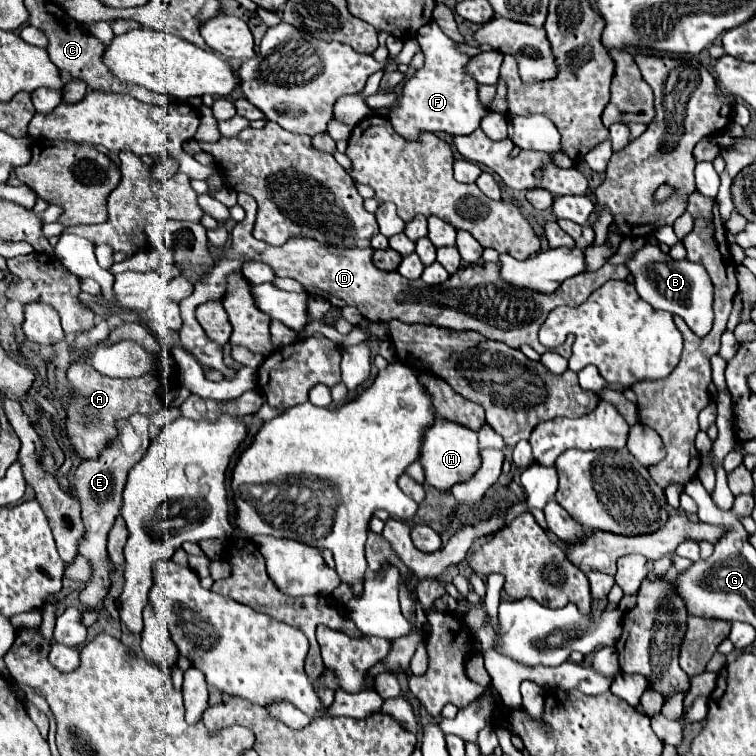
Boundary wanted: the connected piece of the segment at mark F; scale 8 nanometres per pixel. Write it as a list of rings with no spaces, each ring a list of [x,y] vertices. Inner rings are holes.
[[[434,21],[418,31],[418,43],[426,57],[426,65],[406,81],[398,107],[388,113],[388,119],[394,123],[394,129],[406,139],[416,139],[418,131],[468,135],[468,131],[474,131],[480,125],[480,119],[486,115],[486,107],[478,101],[476,95],[478,83],[464,73],[468,55],[456,51],[454,41],[444,35]]]

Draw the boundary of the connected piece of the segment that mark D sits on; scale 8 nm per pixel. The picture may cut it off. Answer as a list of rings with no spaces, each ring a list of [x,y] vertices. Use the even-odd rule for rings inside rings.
[[[238,193],[238,205],[246,211],[246,217],[232,229],[232,247],[224,251],[224,257],[228,259],[264,261],[274,269],[276,277],[292,277],[300,281],[308,295],[320,295],[332,301],[334,307],[354,305],[368,321],[374,323],[404,319],[404,323],[430,323],[454,331],[472,329],[488,339],[508,343],[514,349],[526,343],[536,353],[548,351],[538,341],[538,329],[552,309],[560,305],[578,307],[602,283],[610,279],[626,279],[630,275],[626,265],[606,263],[594,273],[580,273],[562,281],[558,291],[550,295],[538,295],[534,291],[522,291],[510,287],[508,283],[502,283],[502,279],[498,279],[498,263],[476,263],[458,269],[442,285],[426,285],[422,279],[410,281],[398,275],[398,271],[380,271],[372,263],[372,249],[340,249],[302,237],[290,239],[286,241],[286,245],[280,247],[258,241],[252,235],[256,219],[254,197],[250,197],[248,193]]]

